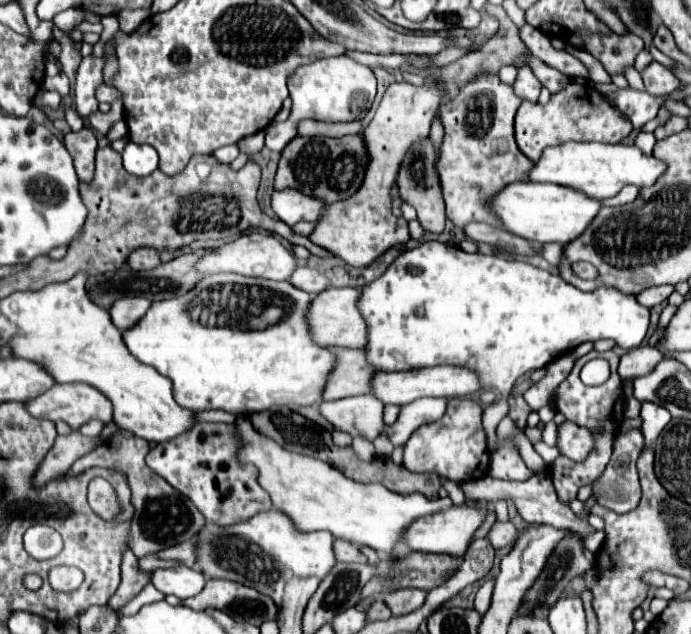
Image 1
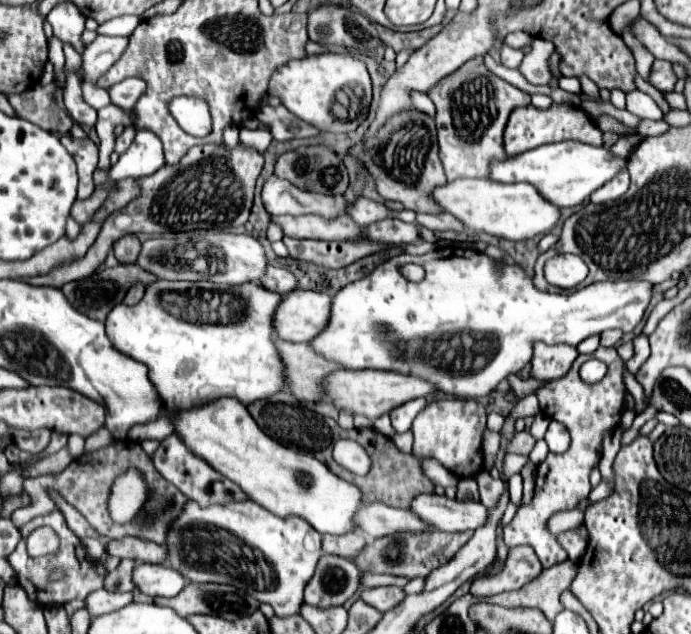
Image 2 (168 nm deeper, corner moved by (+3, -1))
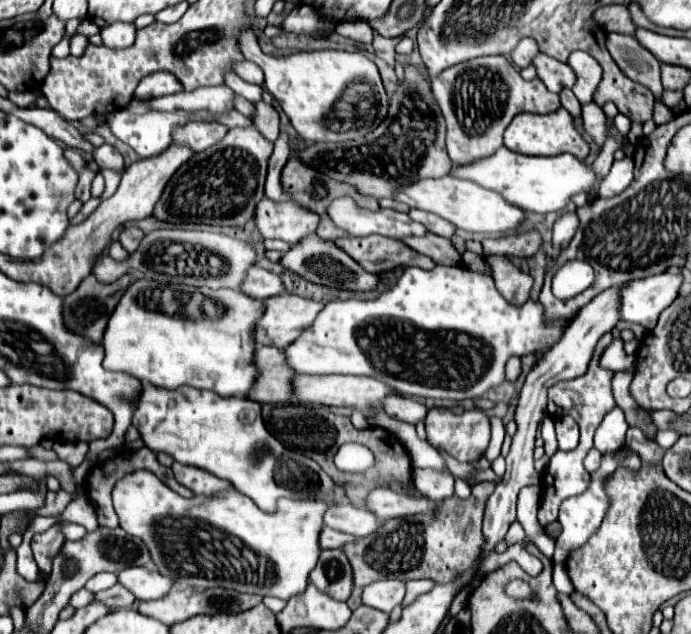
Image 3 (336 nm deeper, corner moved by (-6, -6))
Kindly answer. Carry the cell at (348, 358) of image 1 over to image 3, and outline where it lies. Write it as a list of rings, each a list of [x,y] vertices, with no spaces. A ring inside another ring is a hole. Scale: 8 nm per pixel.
[[[257,347],[253,363],[259,371],[253,387],[245,397],[259,403],[279,403],[291,397],[293,373],[285,367],[285,357],[277,347]]]

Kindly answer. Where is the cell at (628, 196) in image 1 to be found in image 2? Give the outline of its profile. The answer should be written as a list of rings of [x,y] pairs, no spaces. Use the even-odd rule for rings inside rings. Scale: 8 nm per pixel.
[[[622,172],[622,174],[618,174],[618,176],[616,176],[612,182],[604,184],[602,188],[598,188],[598,190],[596,190],[596,192],[590,196],[590,202],[594,202],[594,204],[612,202],[614,198],[618,198],[618,196],[626,194],[628,186],[630,186],[630,178],[628,178],[628,172]]]

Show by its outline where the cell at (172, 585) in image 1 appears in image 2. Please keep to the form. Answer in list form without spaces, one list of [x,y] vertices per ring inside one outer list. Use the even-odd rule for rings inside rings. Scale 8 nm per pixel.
[[[140,564],[134,570],[134,584],[148,596],[176,596],[184,590],[188,580],[162,564]]]

